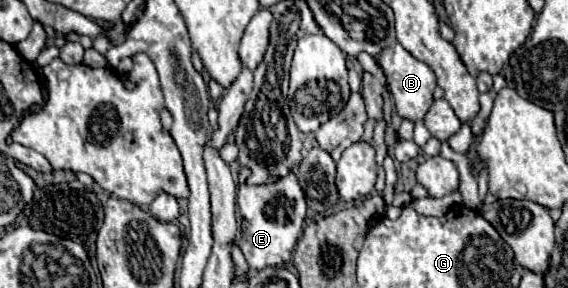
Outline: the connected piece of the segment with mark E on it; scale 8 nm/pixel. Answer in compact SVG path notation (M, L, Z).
M295 169L289 171L285 179L277 179L277 183L265 185L265 187L251 187L245 185L249 171L239 171L239 197L237 205L241 211L241 239L239 247L251 267L251 271L259 271L265 267L285 265L291 259L293 247L297 243L297 237L303 231L303 219L305 219L305 197L297 183Z

